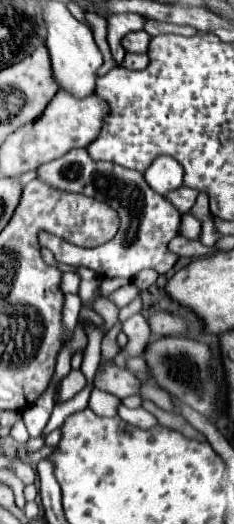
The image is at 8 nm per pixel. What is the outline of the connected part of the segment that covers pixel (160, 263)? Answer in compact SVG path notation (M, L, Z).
M71 149L63 157L49 161L37 169L39 177L53 187L69 193L83 193L97 201L107 203L119 213L121 227L119 233L105 245L95 248L75 246L49 233L39 235L41 247L47 247L59 263L89 267L101 277L123 277L133 279L141 269L153 269L157 273L169 273L179 261L175 253L169 251L169 241L177 237L179 211L161 195L157 195L143 179L141 173L125 169L109 161L93 161L87 149Z

